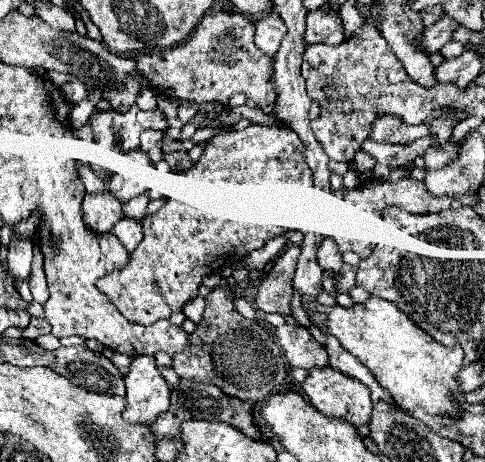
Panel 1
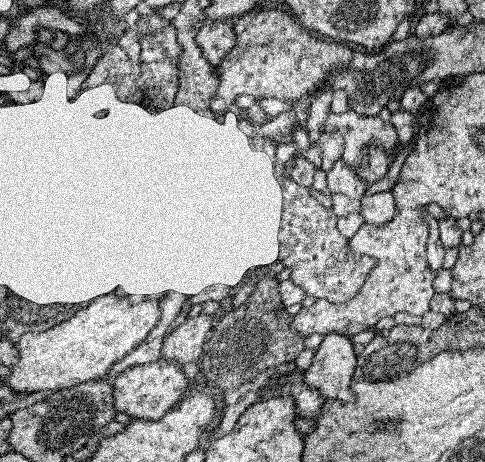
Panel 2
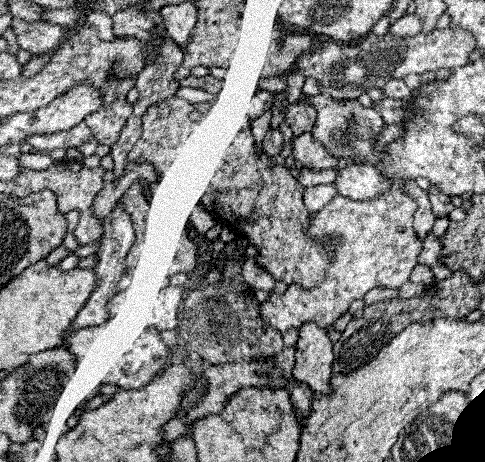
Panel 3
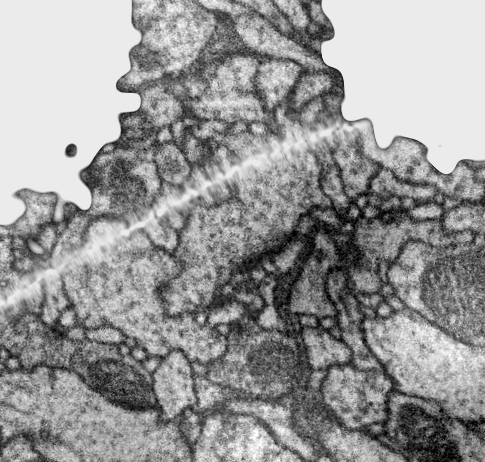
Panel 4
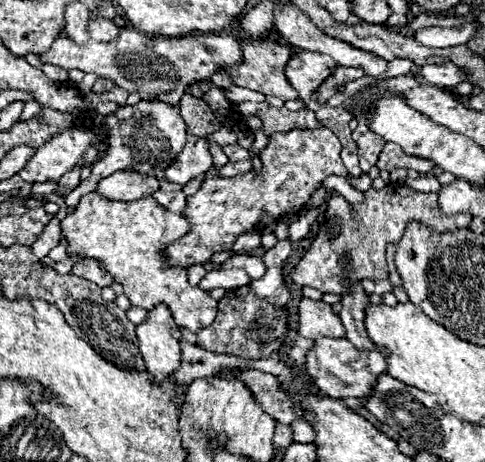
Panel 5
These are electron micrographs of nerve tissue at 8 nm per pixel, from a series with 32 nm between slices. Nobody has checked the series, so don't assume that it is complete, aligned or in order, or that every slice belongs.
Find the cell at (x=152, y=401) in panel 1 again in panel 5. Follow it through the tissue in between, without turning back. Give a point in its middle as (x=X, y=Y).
(x=159, y=342)

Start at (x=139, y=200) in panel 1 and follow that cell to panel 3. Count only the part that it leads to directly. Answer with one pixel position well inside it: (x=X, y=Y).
(x=306, y=178)

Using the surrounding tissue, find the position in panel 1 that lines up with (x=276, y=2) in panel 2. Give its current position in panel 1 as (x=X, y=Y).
(x=215, y=8)

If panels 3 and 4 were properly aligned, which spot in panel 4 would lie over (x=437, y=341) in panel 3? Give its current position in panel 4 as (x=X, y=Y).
(x=42, y=389)

